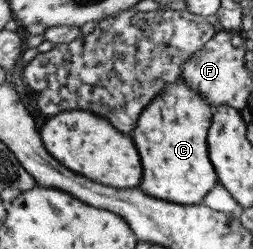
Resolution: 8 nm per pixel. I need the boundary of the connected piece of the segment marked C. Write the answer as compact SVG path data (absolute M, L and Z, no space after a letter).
M182 78L166 84L148 105L140 112L136 127L132 131L132 141L140 155L142 163L142 181L140 189L150 193L150 197L174 202L180 205L198 205L209 189L217 183L215 169L207 154L207 129L212 117L211 105L195 90L182 81Z

